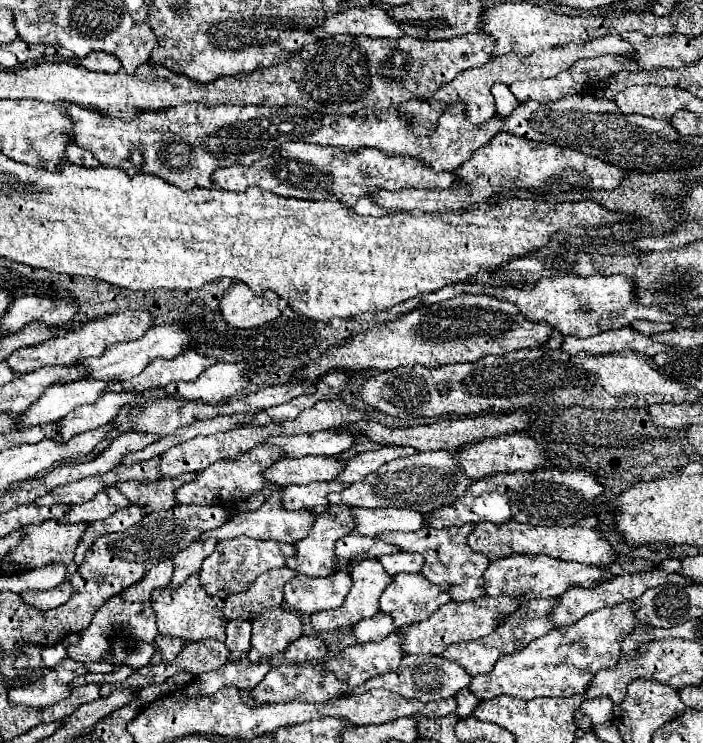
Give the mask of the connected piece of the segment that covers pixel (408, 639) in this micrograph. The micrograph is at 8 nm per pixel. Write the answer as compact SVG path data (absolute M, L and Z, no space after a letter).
M477 598L475 602L447 602L429 620L407 626L403 650L405 654L443 654L443 650L457 642L469 642L491 634L499 626L499 618L505 618L517 610L513 598Z

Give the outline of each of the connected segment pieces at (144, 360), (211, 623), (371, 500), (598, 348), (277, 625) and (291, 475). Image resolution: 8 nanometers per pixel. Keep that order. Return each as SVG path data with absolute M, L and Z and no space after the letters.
M179 324L155 326L143 338L139 338L135 342L123 342L123 344L109 346L103 356L89 358L89 360L83 362L83 366L89 368L89 378L99 378L99 380L101 378L119 378L119 380L123 378L123 380L129 380L129 378L141 374L151 360L155 360L155 358L175 358L189 344L191 344L191 334L187 334L187 330L183 330L183 326L179 326Z
M191 574L183 584L177 588L165 586L151 592L151 606L157 616L157 628L159 634L183 638L183 640L203 640L203 638L215 638L219 642L225 642L225 618L223 618L223 600L205 594L203 586L199 584L199 574Z
M417 452L415 456L393 460L383 464L375 474L369 474L363 482L351 484L347 490L339 494L331 494L331 504L349 504L361 508L407 508L419 512L433 512L455 502L459 496L467 492L473 480L455 466L455 452Z
M625 326L619 330L607 330L591 338L575 338L567 336L561 344L561 350L567 354L577 354L577 352L591 352L591 354L607 354L607 352L635 352L645 356L655 356L665 350L669 350L667 344L653 342L649 336L635 332L635 328Z
M271 608L263 610L257 618L253 618L253 636L251 650L247 658L251 662L259 662L261 658L271 658L283 652L293 640L303 634L303 622L299 614L287 608Z
M303 456L303 458L283 458L273 464L265 478L277 486L289 484L311 484L321 480L335 480L343 470L343 462L339 458L327 456Z

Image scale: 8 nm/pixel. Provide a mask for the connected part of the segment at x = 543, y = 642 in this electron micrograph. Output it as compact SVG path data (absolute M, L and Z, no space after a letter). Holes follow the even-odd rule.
M623 602L613 608L591 612L571 626L561 626L549 632L547 636L533 640L523 650L499 658L491 672L477 674L471 680L469 692L473 692L479 700L489 700L501 694L523 700L531 700L539 696L571 698L575 694L585 694L587 682L591 682L591 678L599 670L617 664L621 652L621 640L637 624L635 610L637 610L635 602ZM589 638L593 638L593 642Z

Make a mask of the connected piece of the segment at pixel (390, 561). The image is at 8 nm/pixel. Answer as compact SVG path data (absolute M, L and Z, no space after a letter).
M397 552L391 556L381 556L379 558L383 568L389 574L399 574L399 572L421 572L423 570L423 556L419 554L409 554L409 552Z

